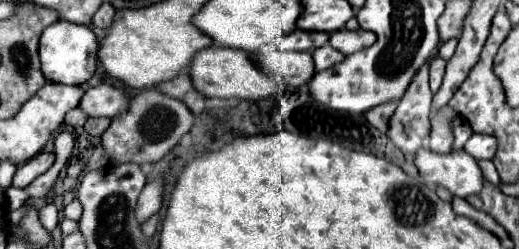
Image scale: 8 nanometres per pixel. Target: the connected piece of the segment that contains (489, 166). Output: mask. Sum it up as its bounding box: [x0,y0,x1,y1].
[477,160,499,186]

